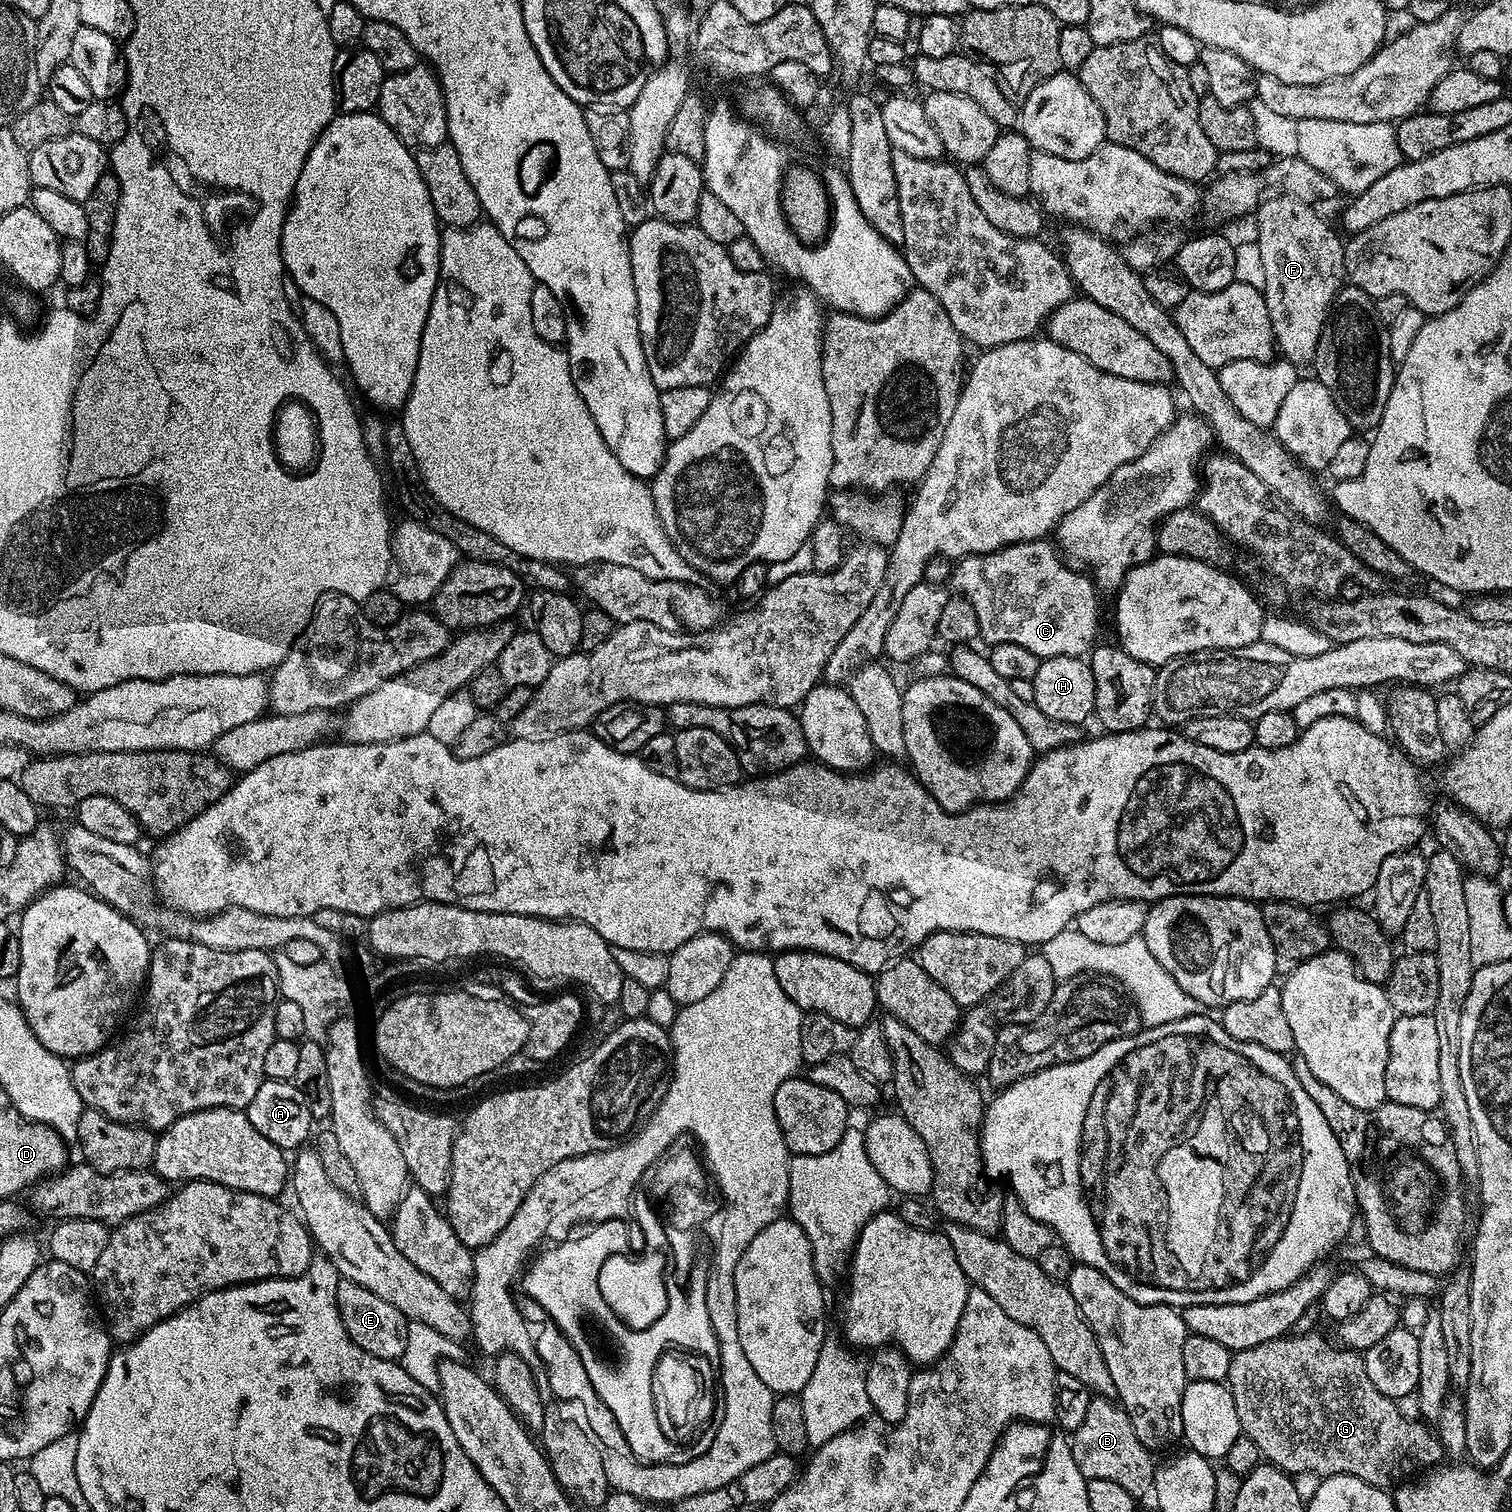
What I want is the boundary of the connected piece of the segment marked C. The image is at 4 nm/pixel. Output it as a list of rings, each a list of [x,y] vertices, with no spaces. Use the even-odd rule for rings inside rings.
[[[1047,539],[1027,540],[1011,544],[986,554],[965,556],[955,565],[954,585],[957,593],[974,606],[980,623],[980,640],[991,646],[1002,642],[1014,642],[1014,646],[1026,646],[1030,654],[1041,660],[1051,656],[1087,657],[1097,643],[1096,631],[1100,628],[1100,599],[1091,575],[1077,569],[1058,551],[1055,543]]]

